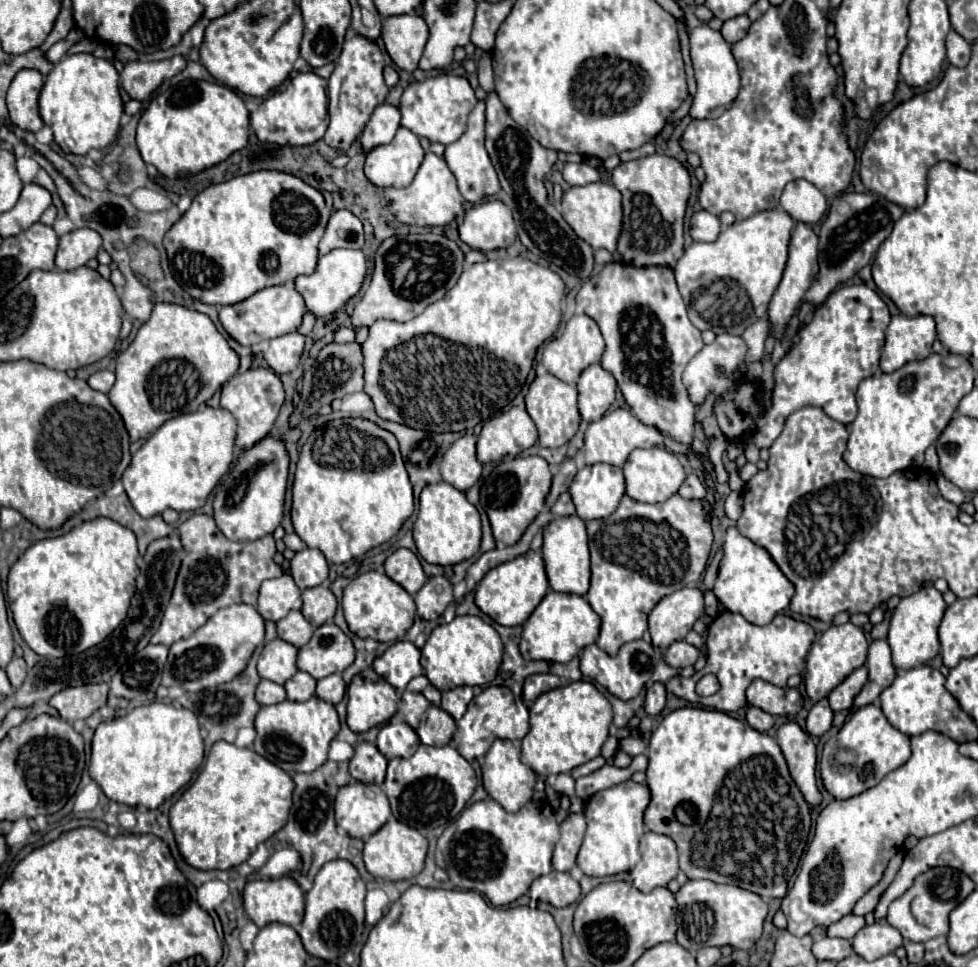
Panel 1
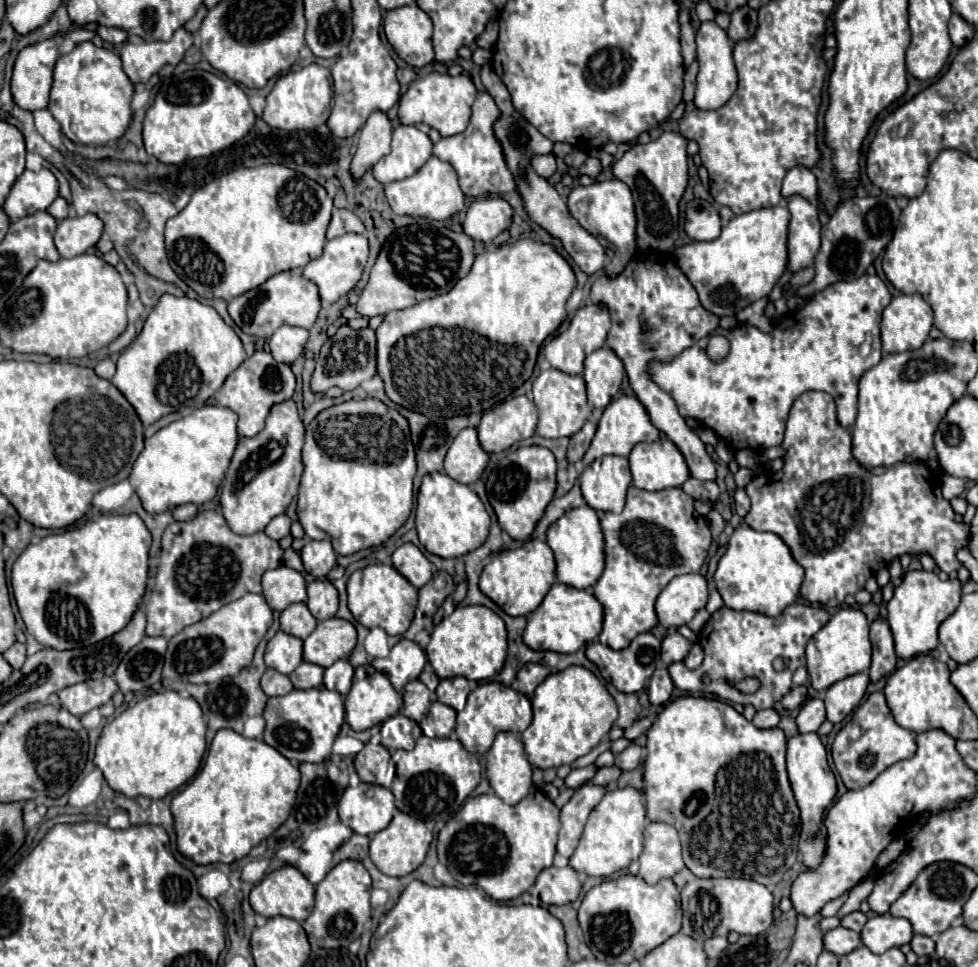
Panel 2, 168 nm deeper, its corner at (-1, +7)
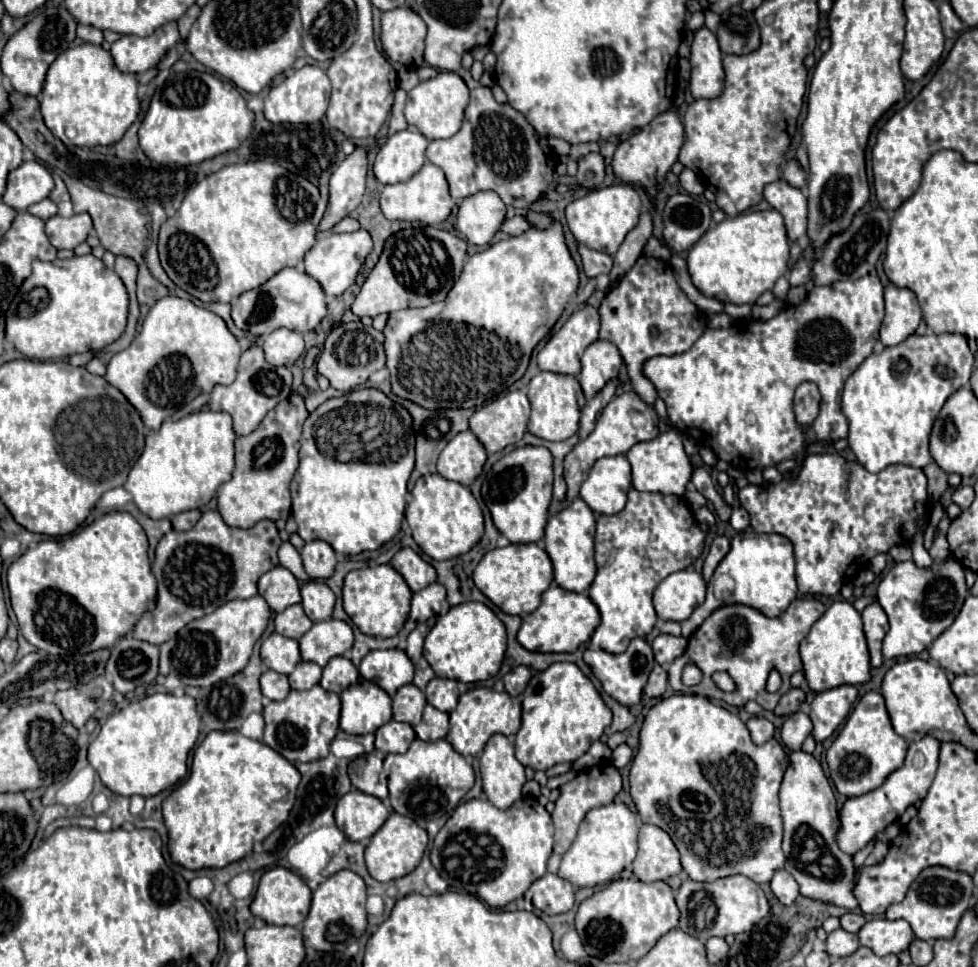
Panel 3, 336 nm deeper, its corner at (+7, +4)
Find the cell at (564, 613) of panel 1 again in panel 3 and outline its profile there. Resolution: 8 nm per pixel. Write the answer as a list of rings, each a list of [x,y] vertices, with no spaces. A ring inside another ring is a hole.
[[[553,584],[541,598],[541,606],[523,618],[517,632],[521,646],[533,652],[575,652],[599,626],[599,610],[587,594],[577,594]]]

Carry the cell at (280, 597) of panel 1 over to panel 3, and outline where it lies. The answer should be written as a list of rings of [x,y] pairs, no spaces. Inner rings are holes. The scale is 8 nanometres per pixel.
[[[275,566],[259,578],[259,594],[275,612],[283,612],[287,606],[301,602],[297,578],[283,566]]]

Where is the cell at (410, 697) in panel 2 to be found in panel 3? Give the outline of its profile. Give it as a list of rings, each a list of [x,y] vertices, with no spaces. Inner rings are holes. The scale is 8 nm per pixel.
[[[405,684],[393,698],[393,720],[415,726],[421,722],[425,704],[425,694],[417,686]]]

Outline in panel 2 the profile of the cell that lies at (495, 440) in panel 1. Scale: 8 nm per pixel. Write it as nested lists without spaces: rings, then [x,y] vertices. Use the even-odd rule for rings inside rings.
[[[510,396],[502,401],[499,407],[482,414],[481,423],[477,427],[479,443],[483,445],[485,453],[501,453],[509,449],[513,443],[529,439],[535,433],[535,427],[537,427],[537,409],[533,401],[529,401],[526,396]]]

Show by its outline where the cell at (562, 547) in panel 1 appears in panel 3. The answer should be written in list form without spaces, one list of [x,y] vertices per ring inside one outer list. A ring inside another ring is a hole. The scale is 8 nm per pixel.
[[[581,498],[571,500],[571,504],[567,504],[561,512],[549,518],[543,542],[553,562],[555,582],[563,590],[585,592],[591,586],[597,570],[595,558],[593,558],[593,536],[595,536],[595,516],[593,516],[593,510]]]

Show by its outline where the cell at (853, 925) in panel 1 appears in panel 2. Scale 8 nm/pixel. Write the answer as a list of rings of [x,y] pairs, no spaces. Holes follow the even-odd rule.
[[[853,911],[853,913],[849,913],[849,915],[845,915],[845,917],[841,919],[841,925],[847,927],[847,929],[851,929],[851,931],[857,931],[857,933],[859,933],[859,931],[863,929],[865,921],[867,921],[867,915],[865,915],[865,913]]]

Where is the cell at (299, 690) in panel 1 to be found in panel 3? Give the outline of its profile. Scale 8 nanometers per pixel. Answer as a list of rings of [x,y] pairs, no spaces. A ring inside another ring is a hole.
[[[299,662],[297,668],[289,674],[289,684],[293,690],[309,690],[321,680],[323,668],[313,662]]]

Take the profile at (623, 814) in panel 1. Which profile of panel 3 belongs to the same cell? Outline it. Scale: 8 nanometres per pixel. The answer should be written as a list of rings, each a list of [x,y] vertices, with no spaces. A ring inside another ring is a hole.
[[[613,802],[609,806],[589,810],[579,826],[575,842],[563,854],[557,874],[579,888],[613,880],[627,864],[633,862],[637,854],[637,830],[637,816],[623,802]]]

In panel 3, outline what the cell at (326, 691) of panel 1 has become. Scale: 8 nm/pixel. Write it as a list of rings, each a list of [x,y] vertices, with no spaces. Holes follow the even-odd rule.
[[[337,656],[337,658],[331,658],[329,664],[323,668],[323,678],[319,684],[329,692],[341,694],[347,686],[355,684],[357,680],[359,680],[359,672],[351,664],[351,660],[345,656]]]

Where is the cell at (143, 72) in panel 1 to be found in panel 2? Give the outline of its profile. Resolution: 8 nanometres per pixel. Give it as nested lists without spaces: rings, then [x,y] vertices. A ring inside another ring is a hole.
[[[181,27],[175,31],[171,41],[151,41],[151,43],[123,43],[121,61],[123,71],[131,83],[147,83],[163,65],[177,65],[183,61],[185,49],[189,49],[193,37]]]

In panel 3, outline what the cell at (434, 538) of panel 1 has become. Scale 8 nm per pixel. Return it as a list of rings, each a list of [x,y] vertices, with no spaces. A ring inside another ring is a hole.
[[[439,474],[421,476],[411,490],[405,518],[413,530],[413,540],[433,560],[449,560],[469,552],[483,536],[483,512],[471,490]]]

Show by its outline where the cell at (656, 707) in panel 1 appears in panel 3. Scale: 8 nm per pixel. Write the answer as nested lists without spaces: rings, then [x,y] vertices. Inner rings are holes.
[[[655,666],[651,670],[651,676],[649,676],[649,682],[645,686],[645,694],[649,698],[659,698],[663,696],[663,692],[667,690],[667,670],[663,666]]]

